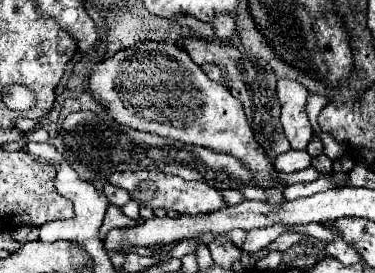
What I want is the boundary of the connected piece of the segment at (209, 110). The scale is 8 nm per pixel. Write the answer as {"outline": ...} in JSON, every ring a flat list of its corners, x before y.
{"outline":[[170,42,136,44,130,50,120,50,112,58,94,64,88,86,94,98,120,124,184,144,238,156,254,172,258,188,268,190,276,186,276,182,270,180,272,164,264,152,260,152,262,148,254,140,242,104,226,86,210,80,202,68,192,62,186,50]]}

